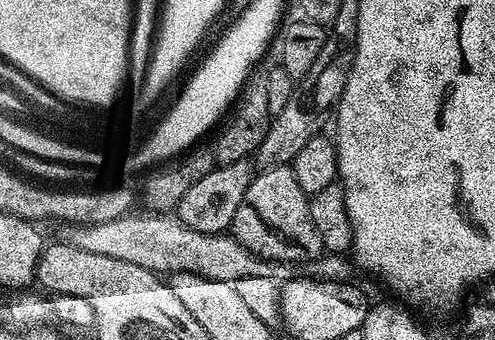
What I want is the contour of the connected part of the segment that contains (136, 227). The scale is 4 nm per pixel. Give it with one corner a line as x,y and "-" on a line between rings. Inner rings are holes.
128,214
113,222
72,227
68,231
71,233
65,236
66,243
81,250
89,250
89,254
105,254
105,258
121,258
121,262
133,262
156,274
193,273
231,283
243,277
273,278
280,282
296,277
294,265
257,256
247,247
241,246
234,235
199,232
167,214
135,215

